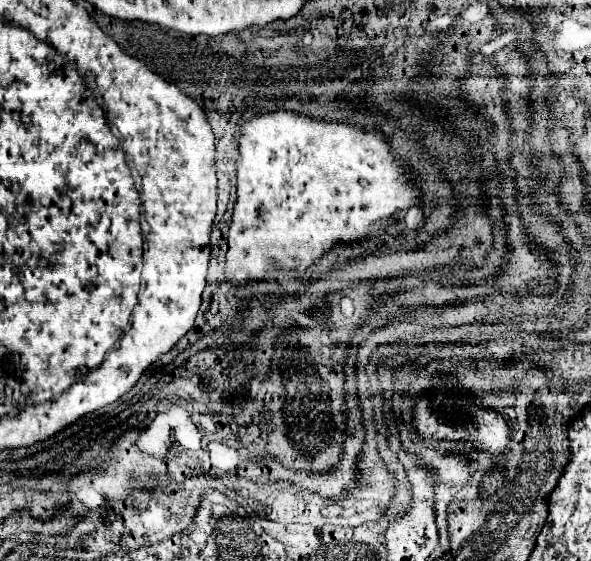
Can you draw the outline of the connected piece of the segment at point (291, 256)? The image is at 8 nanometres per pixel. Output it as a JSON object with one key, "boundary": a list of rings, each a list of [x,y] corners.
{"boundary":[[[272,112],[272,114],[262,114],[258,118],[248,120],[242,126],[242,136],[240,136],[240,158],[238,158],[238,200],[234,206],[232,222],[230,222],[230,232],[228,232],[228,242],[230,248],[226,252],[226,272],[224,278],[234,284],[244,284],[246,280],[256,280],[256,278],[268,278],[270,270],[270,258],[278,262],[278,266],[286,270],[298,270],[300,274],[310,266],[316,258],[320,258],[330,246],[336,242],[348,242],[348,240],[360,240],[360,238],[370,238],[372,234],[380,234],[380,230],[386,230],[388,234],[396,234],[402,230],[408,230],[412,226],[420,226],[422,214],[418,210],[418,192],[410,186],[410,176],[406,170],[398,164],[398,158],[390,154],[388,144],[384,142],[384,136],[376,130],[362,130],[358,126],[346,126],[346,124],[326,124],[326,122],[316,122],[292,112]]]}

